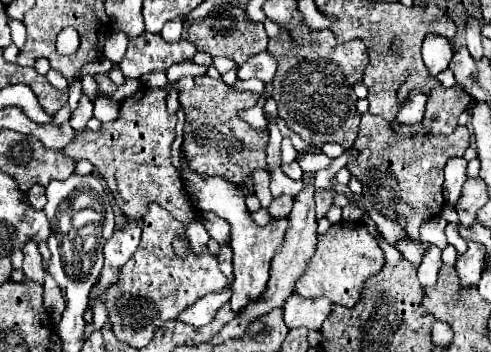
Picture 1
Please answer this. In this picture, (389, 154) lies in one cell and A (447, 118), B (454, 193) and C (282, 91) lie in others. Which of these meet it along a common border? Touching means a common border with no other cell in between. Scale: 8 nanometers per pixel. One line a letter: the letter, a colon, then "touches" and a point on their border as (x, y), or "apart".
A: touches (436, 134)
B: touches (444, 176)
C: touches (358, 130)

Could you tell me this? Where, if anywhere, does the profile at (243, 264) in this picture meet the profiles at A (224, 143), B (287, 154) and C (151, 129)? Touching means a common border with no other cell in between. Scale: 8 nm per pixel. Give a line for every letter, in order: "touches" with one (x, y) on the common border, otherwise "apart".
A: touches (204, 176)
B: apart
C: touches (188, 192)

